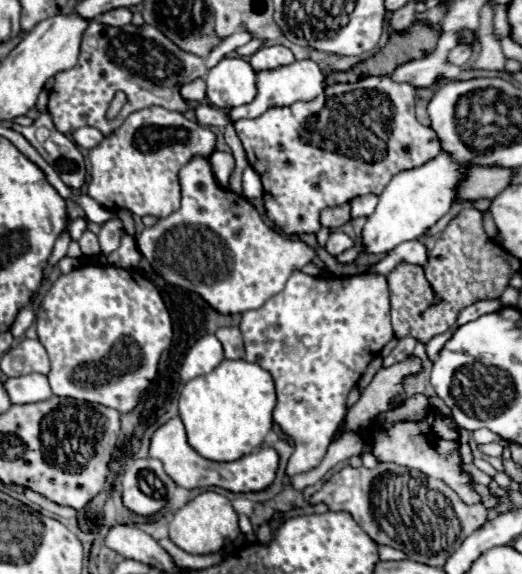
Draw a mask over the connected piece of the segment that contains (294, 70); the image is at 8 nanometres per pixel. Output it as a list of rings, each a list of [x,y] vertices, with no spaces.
[[[296,60],[288,66],[256,72],[256,90],[258,90],[258,94],[254,96],[254,100],[250,104],[244,104],[240,108],[230,110],[230,120],[232,122],[240,120],[240,118],[256,118],[272,106],[290,106],[294,102],[314,100],[320,92],[324,92],[324,74],[320,72],[318,64],[312,62],[312,60],[300,60],[300,62]]]

